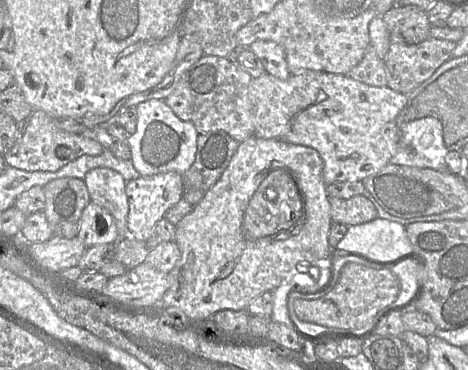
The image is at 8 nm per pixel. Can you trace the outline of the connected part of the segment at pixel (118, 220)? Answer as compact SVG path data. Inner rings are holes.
M94 168L86 173L83 181L90 201L103 207L114 218L119 238L129 236L127 230L129 207L123 176L109 168Z

